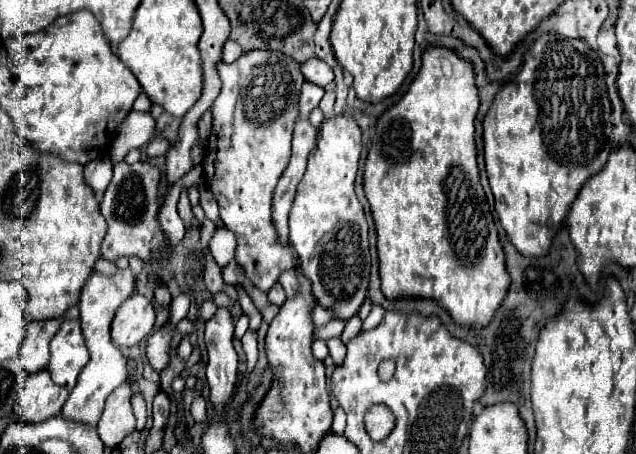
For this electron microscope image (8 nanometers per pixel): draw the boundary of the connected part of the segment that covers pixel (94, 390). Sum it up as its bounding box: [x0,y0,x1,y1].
[63,269,135,427]

